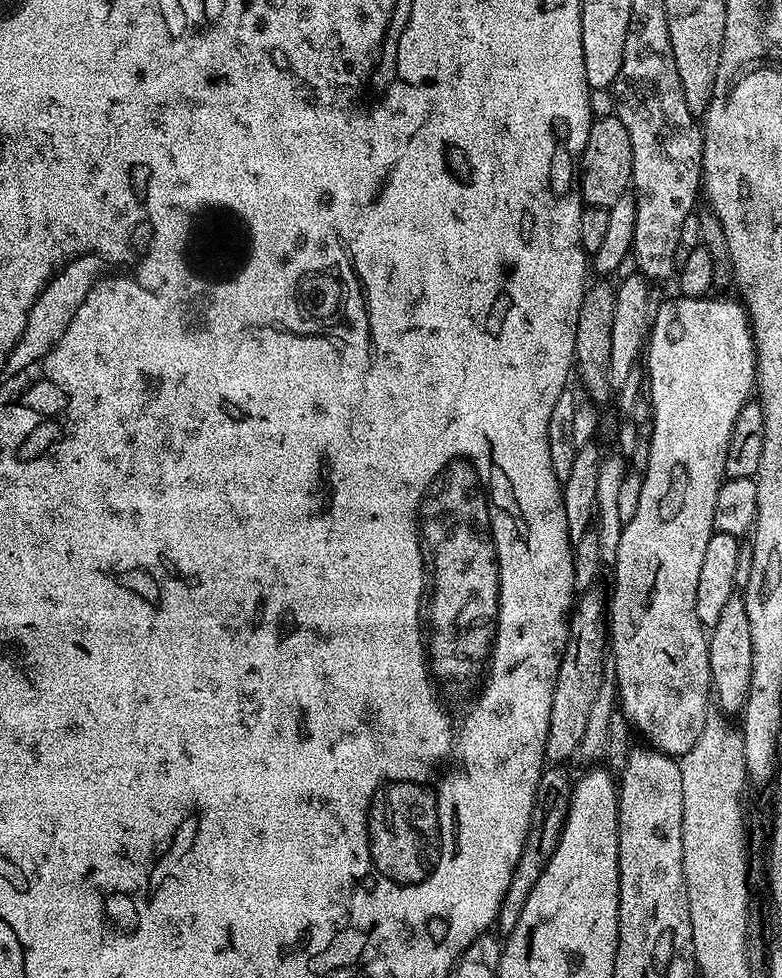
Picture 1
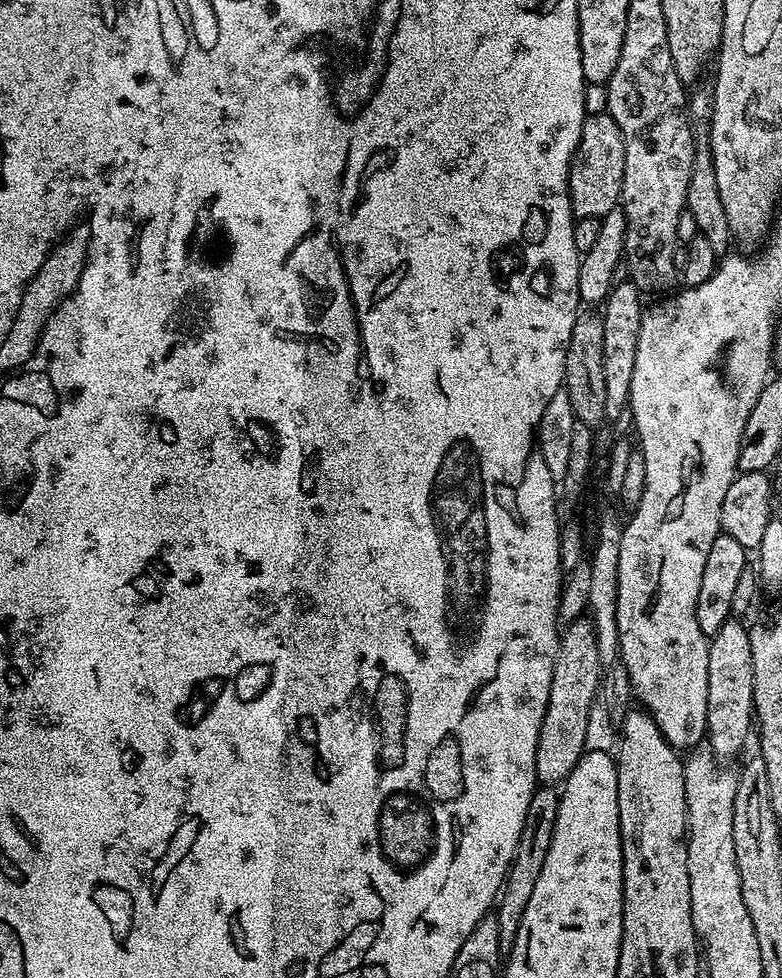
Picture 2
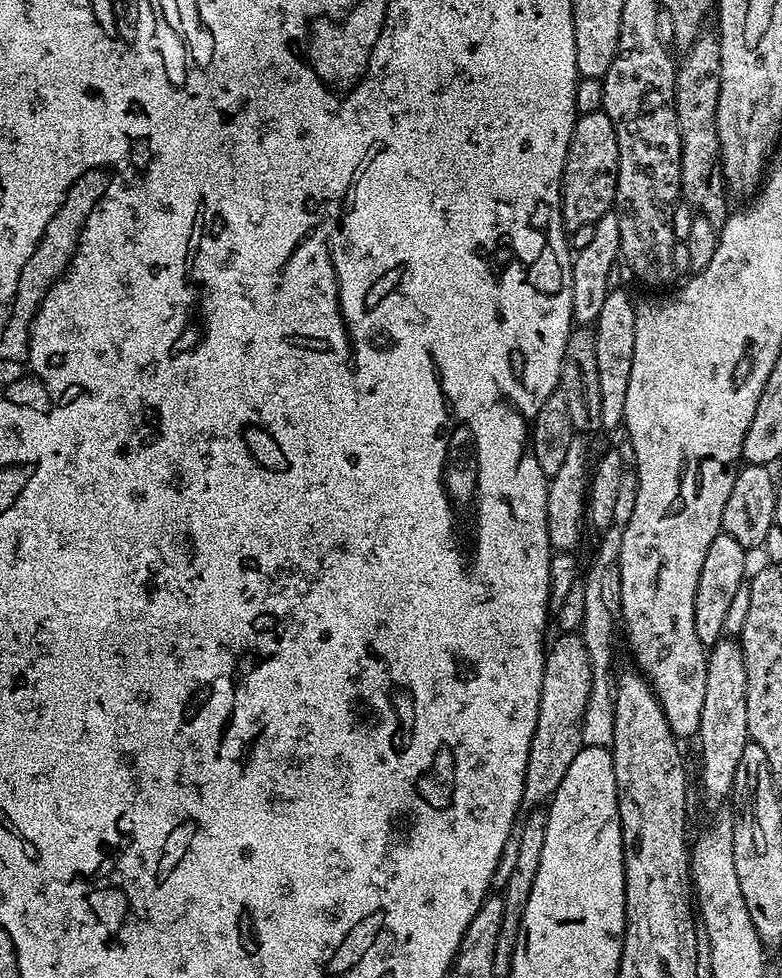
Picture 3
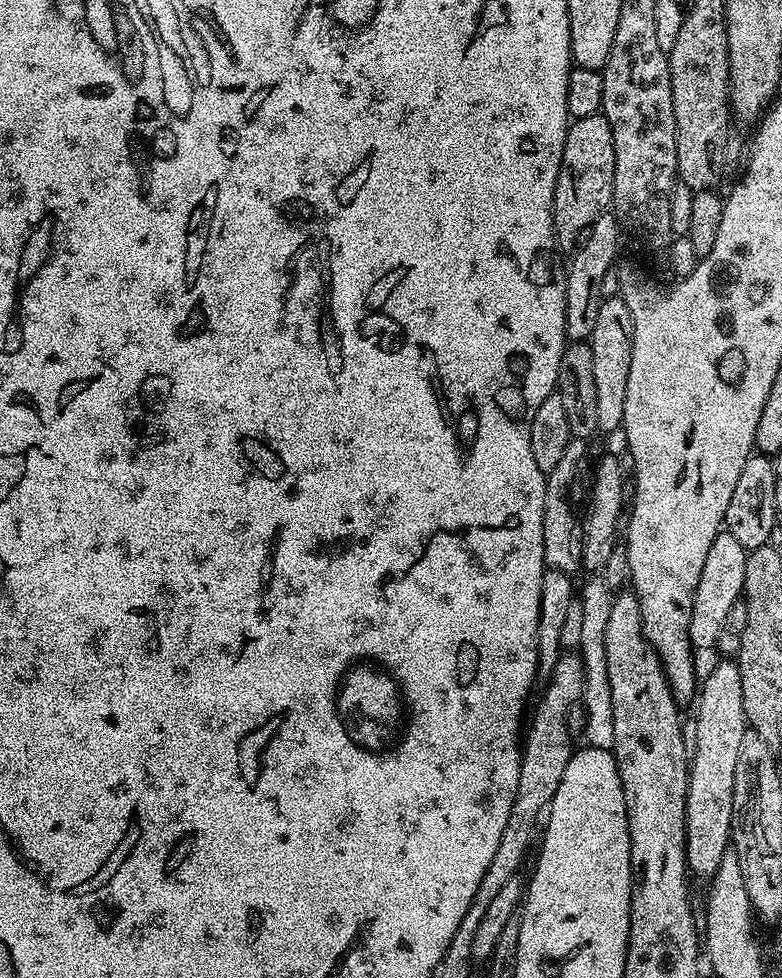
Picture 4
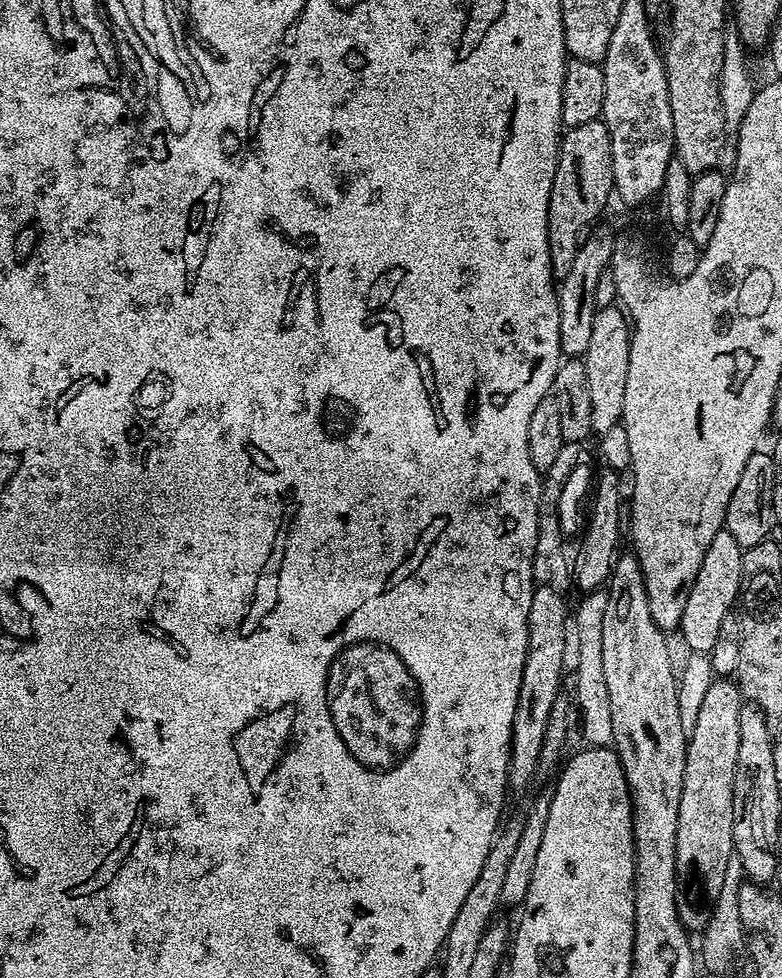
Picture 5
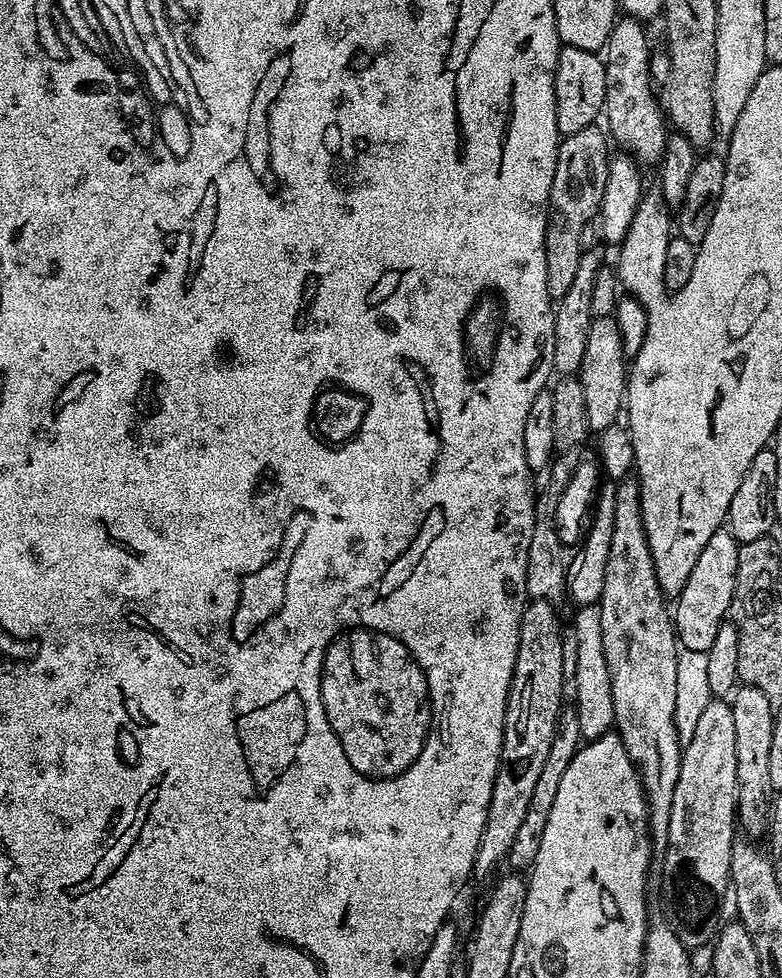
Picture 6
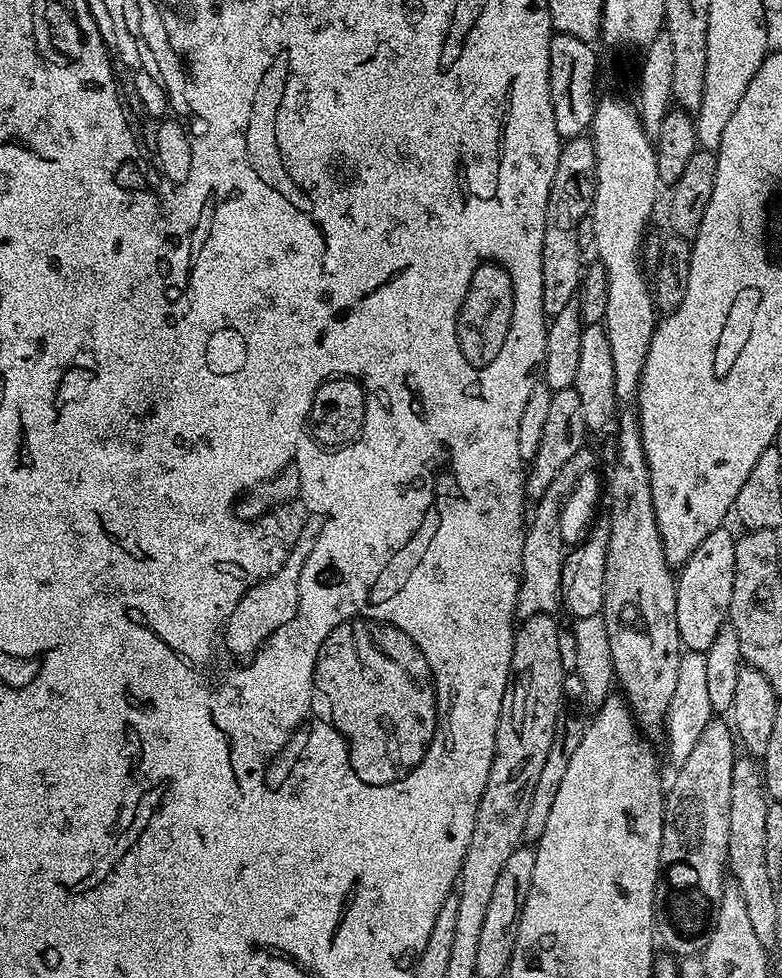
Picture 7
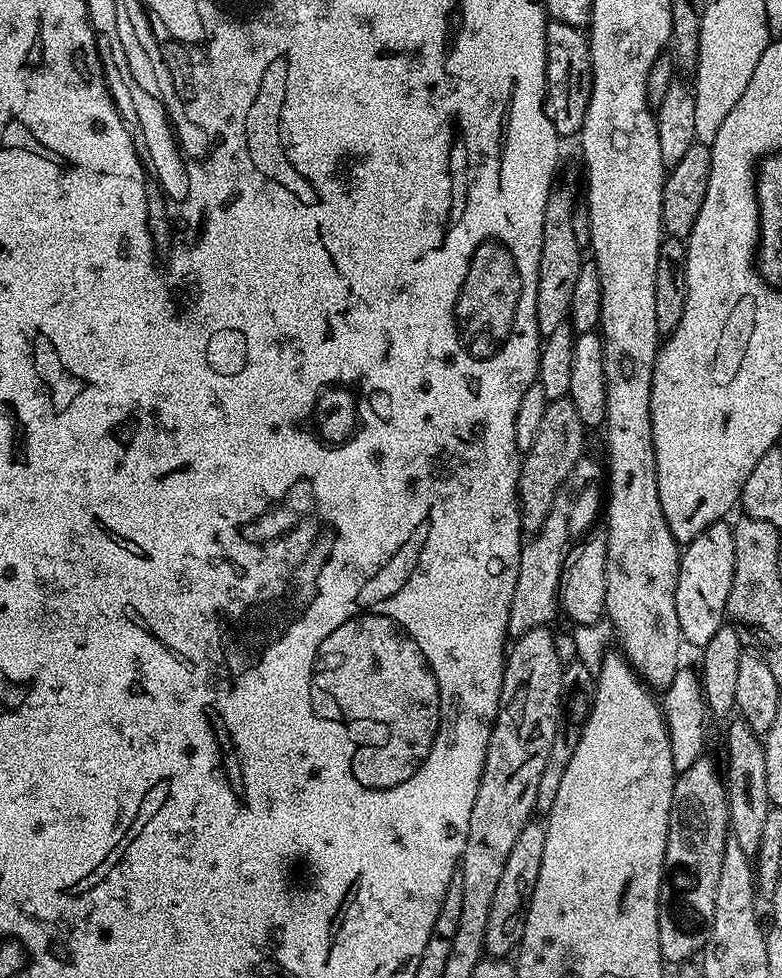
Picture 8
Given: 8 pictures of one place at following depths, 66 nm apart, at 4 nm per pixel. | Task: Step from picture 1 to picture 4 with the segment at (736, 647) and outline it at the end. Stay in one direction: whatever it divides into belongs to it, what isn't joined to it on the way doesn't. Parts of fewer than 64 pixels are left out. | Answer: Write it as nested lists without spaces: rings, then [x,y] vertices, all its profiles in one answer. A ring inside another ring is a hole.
[[[724,658],[719,661],[721,664],[716,664],[708,672],[708,677],[703,677],[702,683],[698,688],[698,703],[695,705],[696,717],[694,723],[696,725],[696,734],[694,747],[690,752],[690,767],[688,770],[688,793],[686,794],[686,806],[684,807],[684,859],[688,861],[688,872],[691,879],[704,880],[703,882],[711,881],[712,876],[718,870],[718,866],[722,862],[724,853],[729,851],[730,837],[732,834],[732,807],[734,806],[734,770],[738,770],[738,749],[742,747],[742,738],[746,731],[746,721],[744,719],[744,711],[742,710],[742,674],[740,673],[739,663],[733,662],[731,659]]]

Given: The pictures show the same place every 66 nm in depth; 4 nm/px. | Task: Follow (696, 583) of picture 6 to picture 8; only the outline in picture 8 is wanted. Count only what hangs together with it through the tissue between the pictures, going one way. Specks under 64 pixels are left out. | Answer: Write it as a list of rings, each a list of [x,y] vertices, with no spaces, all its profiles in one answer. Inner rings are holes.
[[[721,522],[712,524],[698,538],[683,545],[680,553],[680,573],[676,587],[676,609],[678,626],[685,645],[693,644],[702,650],[714,634],[726,623],[730,586],[734,582],[734,534],[732,524]]]

